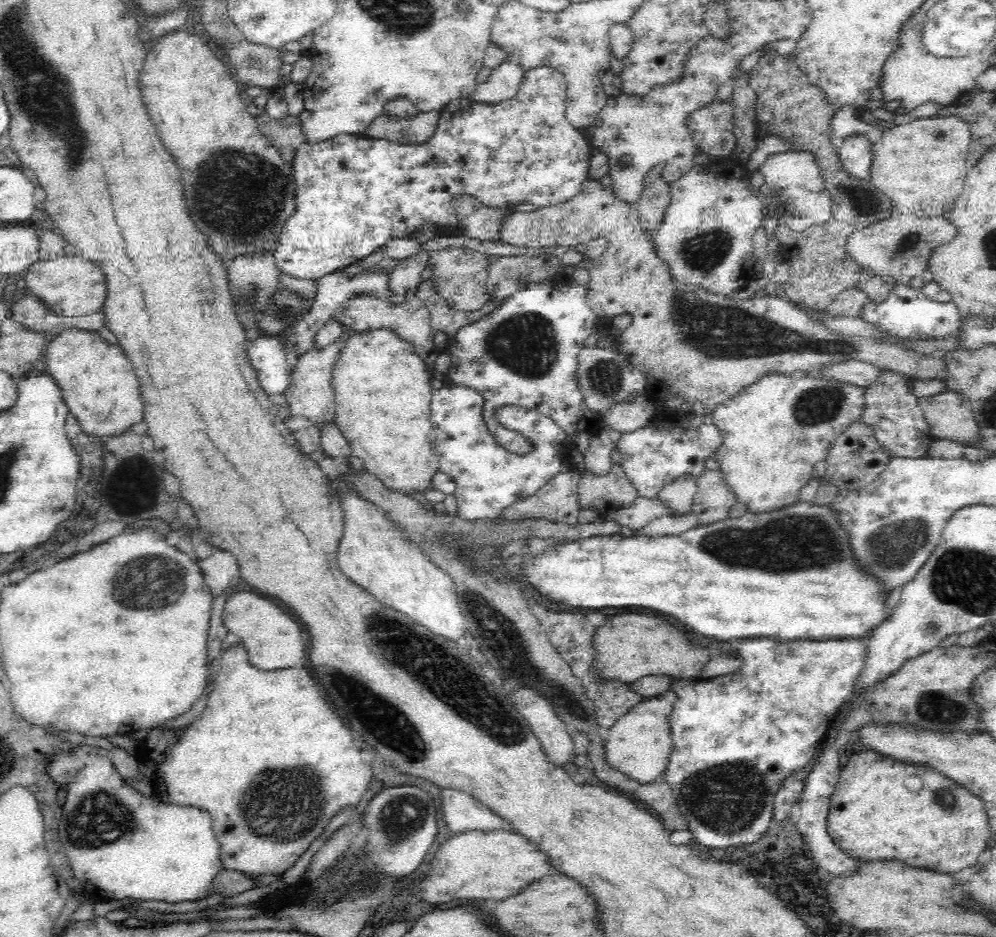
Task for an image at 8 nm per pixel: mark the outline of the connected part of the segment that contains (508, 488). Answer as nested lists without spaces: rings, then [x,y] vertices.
[[[445,377],[444,386],[432,390],[430,418],[439,471],[454,477],[456,490],[453,495],[458,503],[456,515],[464,520],[498,519],[502,510],[534,494],[548,479],[564,470],[564,458],[574,450],[570,446],[571,436],[549,416],[518,407],[505,407],[496,411],[496,417],[508,429],[523,434],[531,446],[521,455],[507,451],[496,442],[484,422],[482,411],[486,402],[483,394],[472,387],[451,382],[448,377]]]

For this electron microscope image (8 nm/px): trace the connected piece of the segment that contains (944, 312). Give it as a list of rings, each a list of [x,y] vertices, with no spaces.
[[[908,283],[893,287],[884,302],[866,304],[860,312],[860,317],[874,326],[884,328],[891,336],[900,336],[905,340],[906,338],[930,340],[958,332],[961,314],[952,302],[947,304],[934,302],[928,299],[921,289],[911,288]]]

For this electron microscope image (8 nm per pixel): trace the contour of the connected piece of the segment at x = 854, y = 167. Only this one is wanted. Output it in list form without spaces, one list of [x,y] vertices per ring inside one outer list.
[[[863,134],[844,138],[842,148],[838,150],[839,161],[850,178],[870,181],[870,168],[874,158],[872,142]]]

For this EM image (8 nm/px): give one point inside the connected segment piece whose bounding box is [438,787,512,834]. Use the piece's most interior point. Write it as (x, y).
(460, 811)

